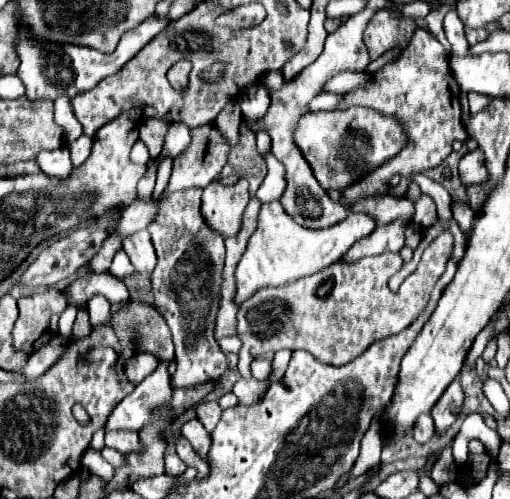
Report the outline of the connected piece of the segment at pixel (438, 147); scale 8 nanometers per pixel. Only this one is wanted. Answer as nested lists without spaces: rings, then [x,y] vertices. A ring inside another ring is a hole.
[[[417,29],[411,37],[409,47],[397,61],[379,69],[371,85],[347,93],[345,101],[339,105],[339,109],[347,109],[351,105],[365,105],[381,111],[383,115],[395,115],[405,123],[405,131],[409,137],[407,147],[395,159],[391,159],[391,163],[385,163],[379,171],[367,175],[367,179],[361,179],[359,183],[355,183],[355,187],[349,187],[345,191],[347,201],[355,201],[361,197],[383,197],[389,189],[389,179],[397,173],[409,179],[407,199],[417,201],[421,197],[421,189],[413,183],[411,175],[437,167],[453,151],[453,141],[467,139],[467,131],[461,123],[457,83],[451,75],[451,69],[447,67],[447,55],[443,47],[432,37],[434,36],[430,32]]]

